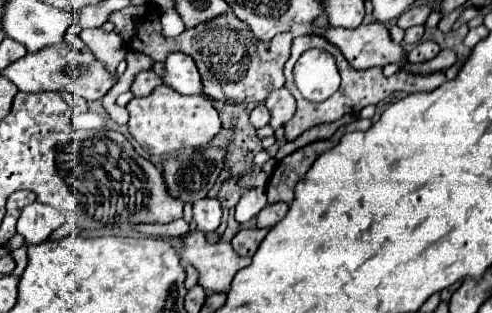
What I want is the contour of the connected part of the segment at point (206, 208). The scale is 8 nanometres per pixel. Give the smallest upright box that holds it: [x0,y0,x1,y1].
[194,199,222,231]

